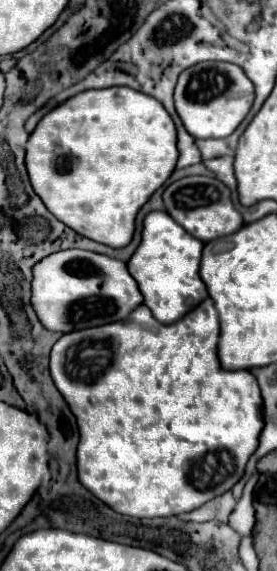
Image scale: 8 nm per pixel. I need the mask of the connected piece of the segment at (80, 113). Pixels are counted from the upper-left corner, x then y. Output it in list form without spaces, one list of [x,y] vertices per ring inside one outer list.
[[[107,87],[107,89],[93,89],[93,91],[81,91],[79,95],[73,95],[71,99],[63,101],[61,105],[57,105],[55,109],[51,109],[35,127],[35,131],[29,135],[27,141],[27,155],[25,155],[25,167],[29,173],[29,183],[33,187],[33,191],[41,197],[41,201],[45,203],[45,207],[67,227],[71,227],[75,233],[93,239],[97,243],[109,245],[109,247],[125,247],[135,231],[135,215],[141,209],[141,205],[151,197],[151,193],[161,187],[167,177],[171,175],[171,171],[175,169],[177,163],[177,131],[175,125],[169,117],[169,113],[163,109],[163,105],[149,97],[143,95],[141,91],[129,89],[129,87]]]

